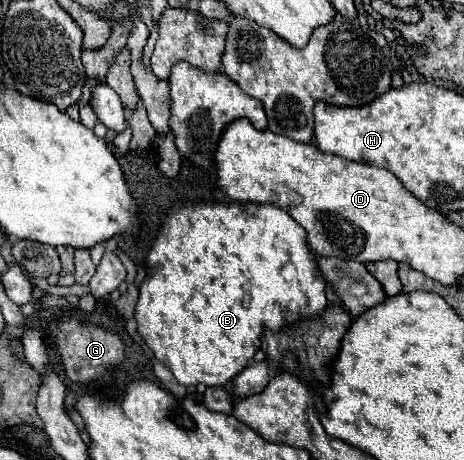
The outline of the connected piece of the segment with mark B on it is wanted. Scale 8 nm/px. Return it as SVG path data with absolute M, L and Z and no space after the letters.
M219 201L177 203L165 213L163 225L159 227L159 233L151 245L151 251L147 253L147 275L145 275L143 283L139 285L139 301L135 307L137 331L143 337L143 341L151 347L155 357L171 369L171 373L175 375L175 379L181 385L189 387L189 385L205 383L209 387L219 387L219 385L227 385L253 359L253 355L261 347L261 331L263 331L261 325L267 325L269 329L277 331L285 325L285 321L291 323L291 321L301 319L303 315L321 313L327 305L325 285L327 283L325 283L325 279L321 279L321 271L317 271L317 259L307 245L305 231L301 231L301 227L297 227L297 223L293 223L293 219L289 219L289 215L285 215L285 211L265 205L265 203L263 205L261 203L237 203L237 201L231 201L231 203L219 203Z

